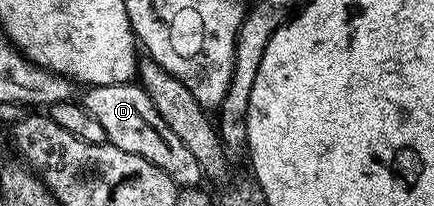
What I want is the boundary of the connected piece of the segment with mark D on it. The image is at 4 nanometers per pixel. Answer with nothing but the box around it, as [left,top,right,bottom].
[81,83,204,186]

